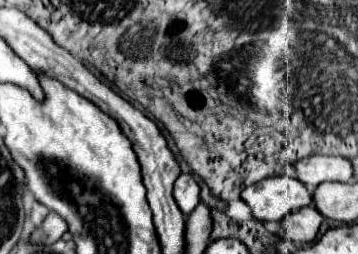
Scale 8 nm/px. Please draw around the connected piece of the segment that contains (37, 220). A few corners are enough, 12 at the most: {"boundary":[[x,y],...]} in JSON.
{"boundary":[[41,203],[31,205],[31,221],[41,227],[49,209]]}

